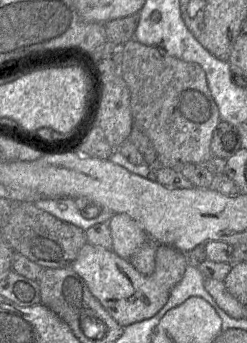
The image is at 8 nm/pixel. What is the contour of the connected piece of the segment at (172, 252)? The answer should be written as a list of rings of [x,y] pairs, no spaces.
[[[86,243],[79,251],[70,267],[86,282],[91,293],[101,303],[111,317],[122,327],[151,318],[167,303],[171,290],[178,284],[188,265],[186,254],[176,248],[158,244],[155,254],[155,270],[151,275],[141,274],[128,259],[118,256],[112,249],[105,249]]]

